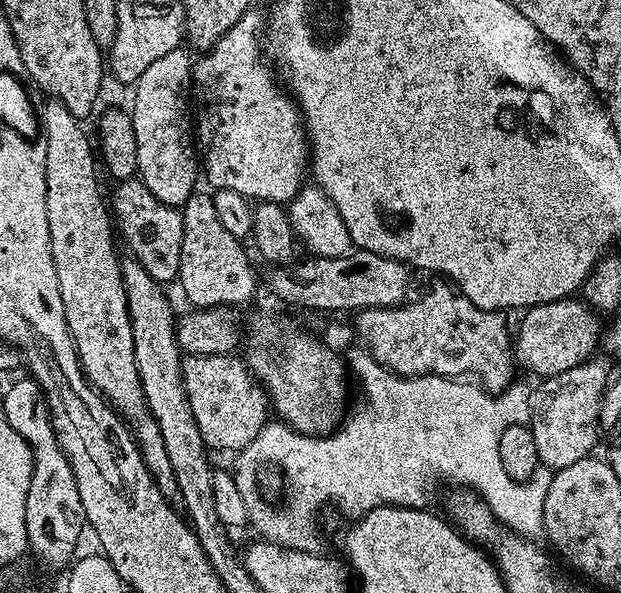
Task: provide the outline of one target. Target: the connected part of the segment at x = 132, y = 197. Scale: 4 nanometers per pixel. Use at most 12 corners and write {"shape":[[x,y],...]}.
{"shape":[[138,176],[109,193],[128,254],[160,283],[181,267],[182,212]]}

